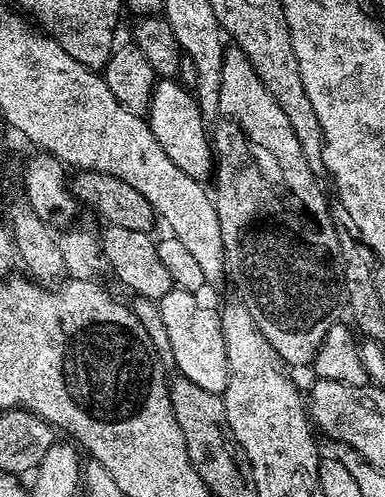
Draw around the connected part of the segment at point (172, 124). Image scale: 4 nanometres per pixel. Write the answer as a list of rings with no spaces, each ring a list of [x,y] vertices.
[[[162,79],[155,84],[154,92],[150,95],[148,124],[152,135],[156,135],[156,143],[164,147],[164,155],[168,155],[168,159],[172,159],[172,163],[176,163],[184,175],[206,179],[216,165],[212,156],[212,137],[207,122],[203,120],[197,96],[189,88],[181,89],[178,83],[174,79]]]

